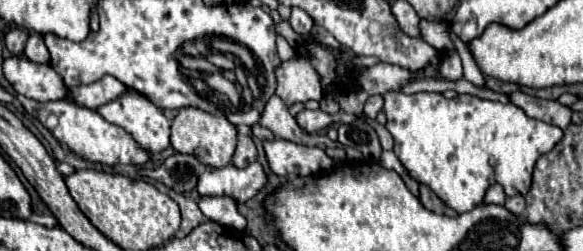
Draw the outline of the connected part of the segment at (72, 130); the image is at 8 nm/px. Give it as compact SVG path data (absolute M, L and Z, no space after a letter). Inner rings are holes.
M19 96L17 100L23 104L23 108L35 116L43 126L51 130L51 134L59 140L59 144L65 144L71 152L77 156L83 156L85 160L99 162L99 164L113 166L113 164L131 164L131 166L141 166L149 160L149 152L139 148L137 142L119 126L107 122L103 116L99 116L95 110L79 106L73 100L57 100L57 102L35 102L31 98ZM55 116L57 124L49 126L49 118Z

